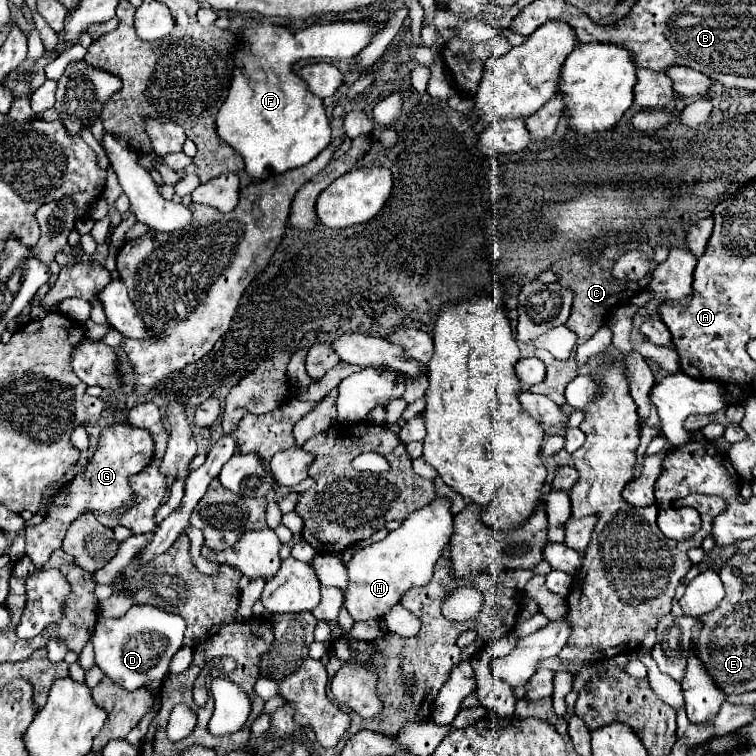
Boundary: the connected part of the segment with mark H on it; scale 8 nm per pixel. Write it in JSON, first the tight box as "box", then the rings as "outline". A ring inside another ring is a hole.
{"box":[343,499,453,623],"outline":[[[435,499],[405,519],[403,525],[391,531],[383,541],[377,541],[353,555],[347,571],[349,583],[343,607],[355,623],[385,617],[391,607],[401,601],[407,589],[429,583],[435,561],[441,557],[443,547],[449,545],[453,535],[453,515],[449,507],[451,503],[447,499]]]}

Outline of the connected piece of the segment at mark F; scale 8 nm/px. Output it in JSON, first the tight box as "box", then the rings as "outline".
{"box":[217,9,393,179],"outline":[[[379,9],[373,15],[359,21],[331,21],[297,31],[275,25],[271,21],[243,25],[243,33],[245,33],[243,49],[235,53],[235,75],[227,103],[221,107],[217,115],[217,133],[237,153],[241,153],[241,157],[245,159],[245,171],[251,177],[267,179],[271,175],[277,173],[280,175],[295,167],[301,167],[309,163],[313,157],[317,157],[331,143],[331,127],[325,115],[323,101],[317,99],[315,95],[309,95],[309,91],[305,91],[305,83],[297,79],[297,75],[291,71],[291,65],[299,59],[330,57],[331,60],[342,60],[355,57],[375,39],[375,35],[383,27],[387,27],[391,17],[393,15],[387,9]]]}

